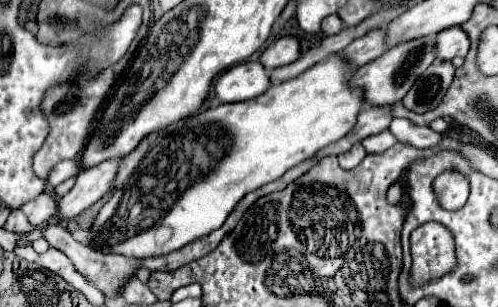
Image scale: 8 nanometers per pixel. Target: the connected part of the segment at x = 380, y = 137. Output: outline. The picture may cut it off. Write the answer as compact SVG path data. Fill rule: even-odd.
M388 129L362 141L366 153L384 153L384 151L390 149L394 143L397 143L397 140Z

